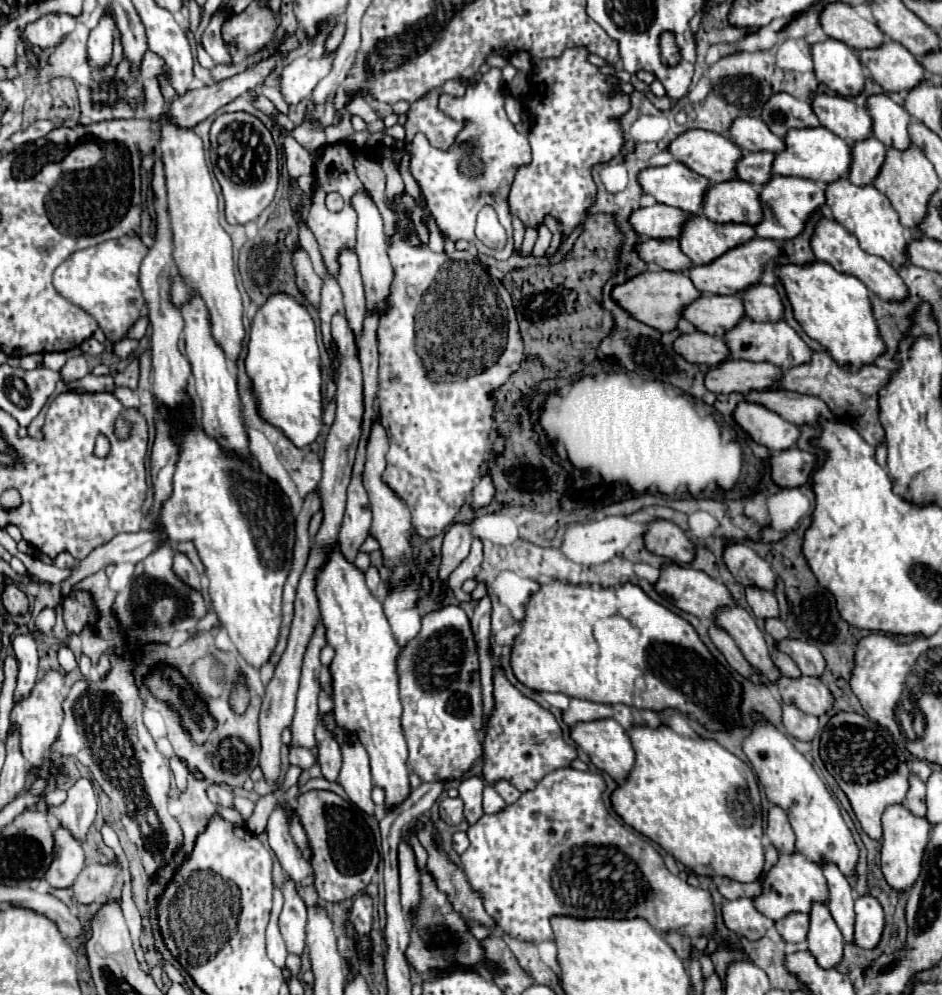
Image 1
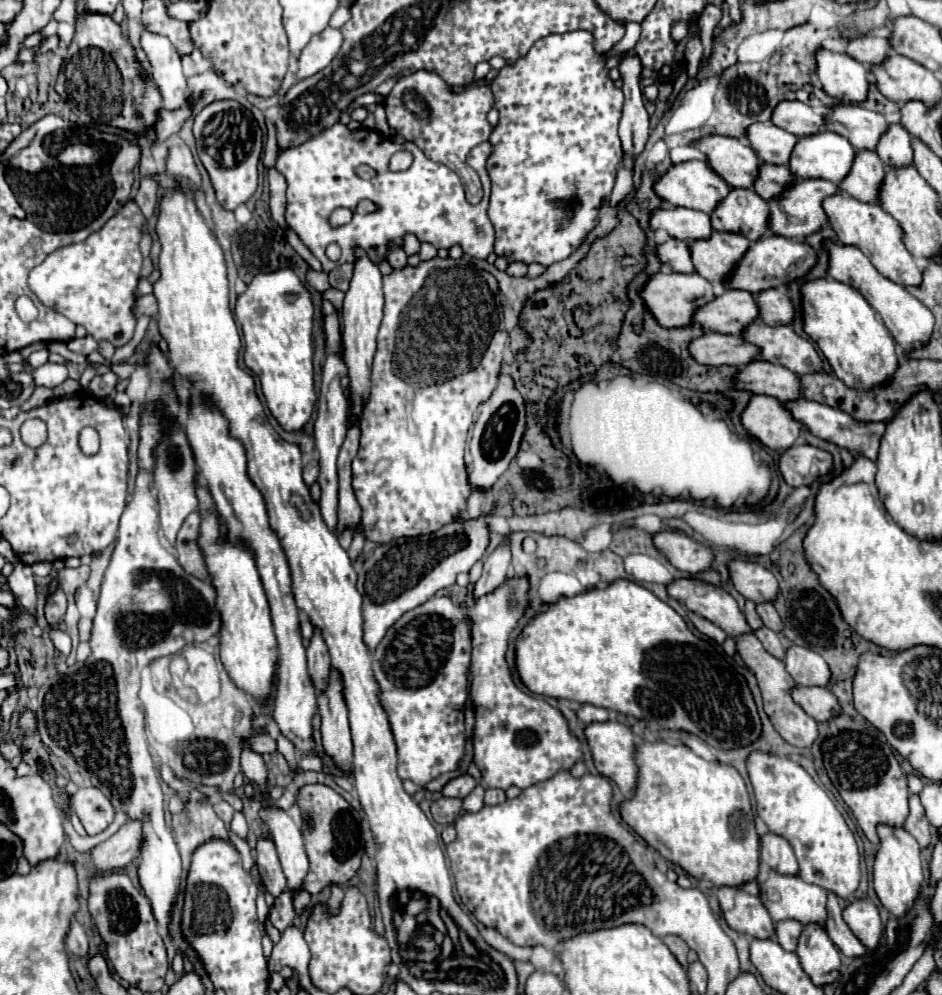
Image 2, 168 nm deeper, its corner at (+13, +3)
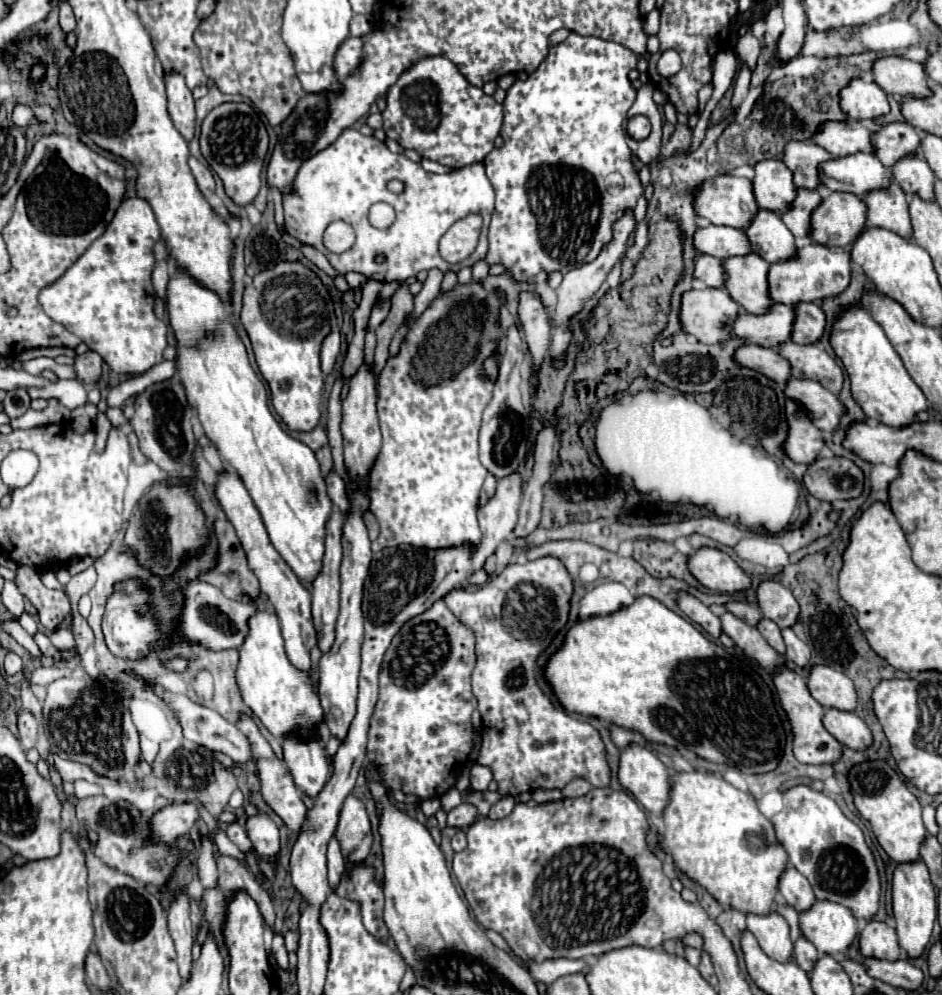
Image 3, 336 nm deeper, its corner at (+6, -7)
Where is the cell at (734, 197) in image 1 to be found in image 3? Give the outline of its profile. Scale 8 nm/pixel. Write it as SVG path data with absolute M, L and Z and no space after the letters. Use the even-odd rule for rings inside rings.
M761 209L755 215L751 227L745 229L745 233L751 239L753 251L769 263L787 261L787 257L795 257L795 237L773 211Z

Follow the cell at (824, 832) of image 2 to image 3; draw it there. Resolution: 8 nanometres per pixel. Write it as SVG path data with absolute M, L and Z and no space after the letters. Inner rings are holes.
M807 785L789 789L783 799L785 807L771 821L777 839L789 853L791 865L807 877L819 901L839 903L849 907L859 919L873 919L879 909L881 879L859 825L847 819L833 799Z

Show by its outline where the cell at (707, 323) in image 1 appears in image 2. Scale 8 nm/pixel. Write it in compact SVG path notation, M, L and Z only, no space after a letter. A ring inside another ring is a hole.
M728 289L704 307L698 307L692 315L692 323L700 325L704 331L728 335L740 335L742 329L756 319L758 309L752 293L738 289Z

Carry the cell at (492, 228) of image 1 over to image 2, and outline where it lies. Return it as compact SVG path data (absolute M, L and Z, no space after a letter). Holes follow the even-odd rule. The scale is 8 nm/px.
M428 71L402 77L384 101L388 125L406 141L416 143L426 157L444 163L446 167L454 169L461 180L464 178L466 199L471 205L481 201L483 190L478 174L466 163L466 155L472 147L486 141L494 131L486 119L486 113L492 105L494 97L488 87L472 87L462 93L450 93L448 85L438 75Z

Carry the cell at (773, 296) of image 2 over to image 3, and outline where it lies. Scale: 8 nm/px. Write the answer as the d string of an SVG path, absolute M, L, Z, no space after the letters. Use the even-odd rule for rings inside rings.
M799 303L795 305L795 325L791 339L799 345L811 345L821 339L827 327L827 319L823 309L817 303Z

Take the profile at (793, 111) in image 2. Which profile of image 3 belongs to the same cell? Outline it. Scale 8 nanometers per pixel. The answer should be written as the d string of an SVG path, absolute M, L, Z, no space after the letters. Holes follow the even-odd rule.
M845 121L845 123L825 123L823 129L813 137L817 145L833 153L835 157L845 157L853 153L873 153L871 137L879 125L873 121Z

